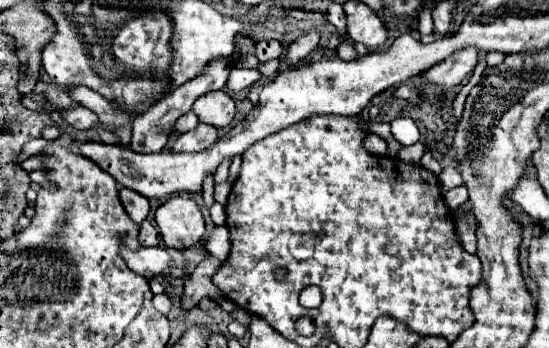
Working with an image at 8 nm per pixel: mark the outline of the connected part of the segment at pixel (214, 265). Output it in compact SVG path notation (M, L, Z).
M207 256L203 262L199 262L199 266L193 270L193 274L183 276L185 280L185 292L181 296L183 308L189 310L191 306L195 306L199 300L203 298L213 298L213 296L223 296L219 294L219 288L213 284L213 274L221 268L221 260Z

